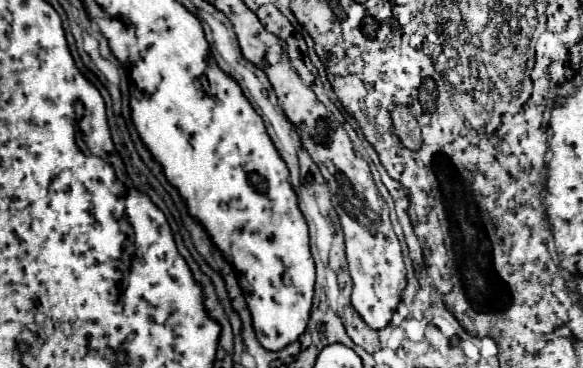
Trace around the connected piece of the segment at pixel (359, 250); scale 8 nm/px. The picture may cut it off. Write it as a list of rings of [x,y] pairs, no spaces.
[[[287,54],[281,60],[281,76],[267,76],[267,78],[269,78],[279,102],[281,102],[281,108],[283,108],[285,116],[289,118],[289,122],[295,126],[297,134],[301,136],[303,148],[311,154],[313,162],[319,166],[323,178],[329,184],[329,190],[331,190],[331,196],[333,196],[333,206],[335,206],[335,210],[337,210],[337,214],[341,218],[343,232],[345,232],[347,262],[349,262],[349,270],[351,270],[351,278],[353,278],[351,304],[353,304],[353,308],[357,310],[357,314],[365,320],[365,324],[369,328],[381,330],[391,322],[391,316],[397,310],[397,306],[401,302],[401,294],[403,294],[403,290],[407,286],[407,270],[405,270],[405,262],[403,262],[403,254],[401,254],[401,244],[399,244],[399,240],[397,240],[397,236],[395,236],[395,232],[391,228],[389,208],[387,208],[385,200],[381,198],[381,194],[379,194],[379,190],[377,190],[377,186],[373,182],[369,164],[363,158],[355,156],[353,144],[351,144],[347,132],[343,130],[343,126],[331,118],[327,108],[317,100],[315,92],[307,84],[303,84],[299,74],[289,64]]]

